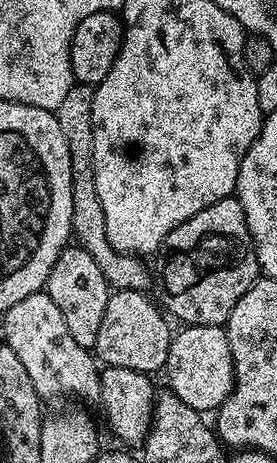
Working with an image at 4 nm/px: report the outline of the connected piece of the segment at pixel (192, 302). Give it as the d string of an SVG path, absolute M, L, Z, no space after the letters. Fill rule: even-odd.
M235 195L222 198L214 206L206 206L206 210L198 210L198 214L194 214L194 218L190 218L186 222L182 222L182 226L178 226L174 230L170 230L170 234L163 242L162 257L164 261L160 264L160 296L158 300L161 305L166 309L169 317L184 320L185 325L189 324L218 324L221 326L227 325L228 315L234 310L234 306L238 302L238 298L242 298L242 294L246 294L246 290L250 290L250 286L261 275L260 263L256 257L256 247L252 241L250 230L246 226L246 214L242 210L239 200Z

